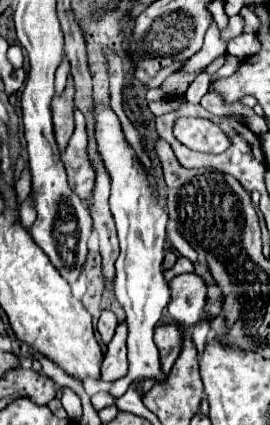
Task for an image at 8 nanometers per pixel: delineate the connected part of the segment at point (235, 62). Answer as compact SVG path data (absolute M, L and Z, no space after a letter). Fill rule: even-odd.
M226 55L226 63L224 63L224 67L220 67L220 69L218 69L218 73L216 73L214 77L228 77L228 75L236 73L240 65L242 65L242 59L240 59L240 57Z

